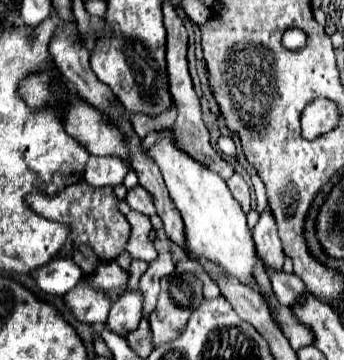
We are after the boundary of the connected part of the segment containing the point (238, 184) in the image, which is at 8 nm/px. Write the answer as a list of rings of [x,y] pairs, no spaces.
[[[232,174],[232,176],[226,180],[226,184],[228,184],[228,188],[232,190],[234,198],[240,202],[242,210],[248,214],[248,212],[250,212],[250,188],[248,188],[248,184],[244,182],[244,178],[242,178],[240,174]]]

